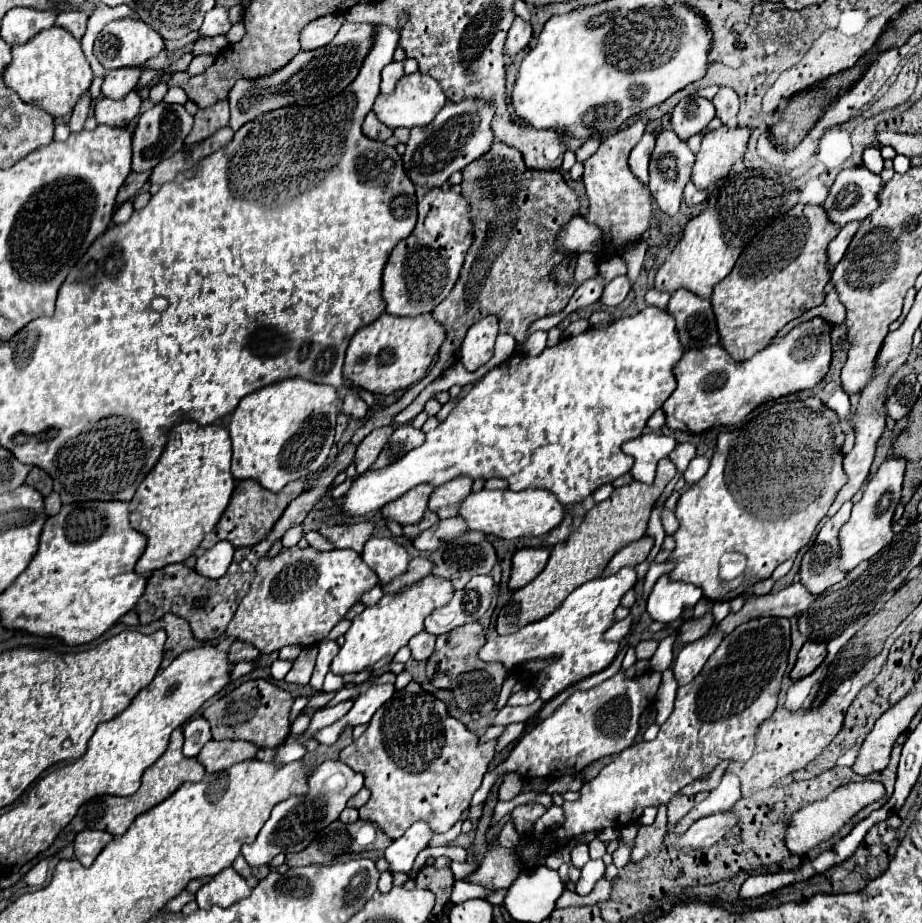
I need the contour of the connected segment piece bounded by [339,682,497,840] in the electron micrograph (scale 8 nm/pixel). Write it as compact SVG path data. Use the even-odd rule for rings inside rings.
M411 682L403 690L395 692L393 698L373 714L363 736L343 748L339 760L345 762L353 772L363 774L365 786L371 790L371 798L365 806L359 808L359 818L375 822L389 838L395 840L401 838L401 834L419 820L427 822L433 832L447 832L469 808L473 794L481 786L483 774L495 758L495 746L497 740L481 744L475 732L447 714L447 706L443 700L435 698L429 692L423 692L417 682Z

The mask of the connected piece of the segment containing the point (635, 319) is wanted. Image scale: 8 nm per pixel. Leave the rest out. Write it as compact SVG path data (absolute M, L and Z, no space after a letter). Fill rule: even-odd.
M647 306L635 316L617 318L607 328L589 328L579 336L563 338L559 344L545 348L539 356L513 354L473 384L471 390L457 400L451 414L439 422L435 430L425 434L421 446L387 468L357 476L345 494L343 512L361 516L383 508L419 484L441 486L459 476L469 476L473 480L503 478L509 482L511 490L543 488L553 492L563 506L583 502L599 486L631 470L633 458L623 454L621 444L641 436L651 414L659 410L675 390L677 380L673 368L681 356L683 346L677 338L675 320L655 306Z

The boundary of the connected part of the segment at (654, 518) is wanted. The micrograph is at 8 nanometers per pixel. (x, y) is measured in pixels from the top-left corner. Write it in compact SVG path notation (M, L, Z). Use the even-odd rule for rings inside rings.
M665 503L654 508L651 512L648 522L646 534L653 537L655 540L654 547L649 554L649 560L653 560L653 556L655 556L655 554L658 554L666 536L666 533L661 523L661 510L663 510L664 506Z

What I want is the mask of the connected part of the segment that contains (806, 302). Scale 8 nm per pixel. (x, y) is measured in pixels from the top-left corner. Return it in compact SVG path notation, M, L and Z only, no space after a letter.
M795 206L787 212L787 216L775 220L761 238L753 240L743 254L739 256L739 262L735 264L735 270L719 286L715 286L711 302L713 312L717 318L717 330L721 336L721 346L735 358L735 360L747 360L755 352L763 350L771 338L791 320L807 312L809 308L815 308L825 298L825 284L829 280L827 270L827 244L837 236L837 228L827 220L827 214L823 206Z

